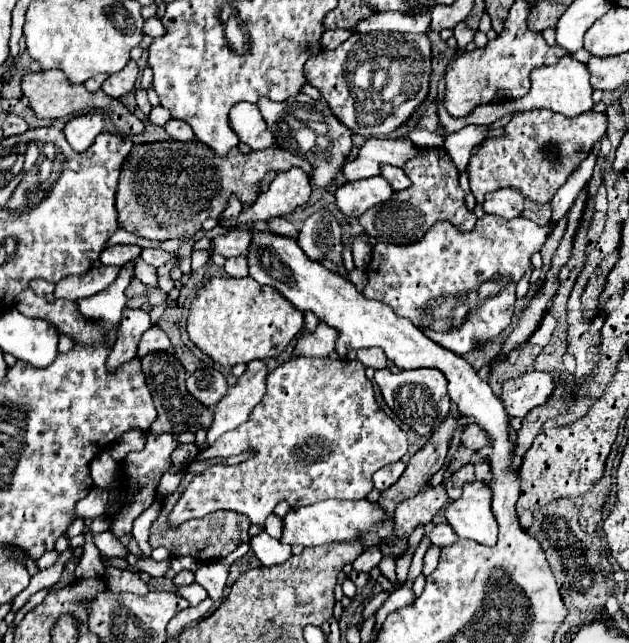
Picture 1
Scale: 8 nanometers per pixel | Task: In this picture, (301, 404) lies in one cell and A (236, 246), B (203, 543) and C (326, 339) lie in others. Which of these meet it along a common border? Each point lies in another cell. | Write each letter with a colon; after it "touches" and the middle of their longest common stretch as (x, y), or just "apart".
A: apart
B: touches (171, 512)
C: touches (309, 356)

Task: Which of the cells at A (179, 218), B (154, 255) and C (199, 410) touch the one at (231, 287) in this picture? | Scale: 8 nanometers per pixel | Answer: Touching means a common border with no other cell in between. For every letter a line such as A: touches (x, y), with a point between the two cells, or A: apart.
A: apart
B: apart
C: apart

